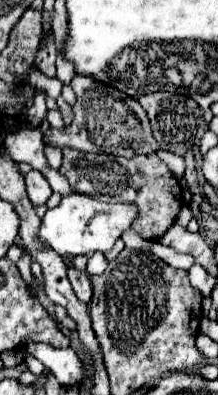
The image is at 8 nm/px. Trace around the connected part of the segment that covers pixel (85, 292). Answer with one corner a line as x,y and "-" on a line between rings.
72,266
68,268
68,280
74,288
74,294
78,296
78,300
82,300
84,304
90,304
90,298
92,298
92,282
90,282
90,276
84,274
84,272
78,272
74,270

